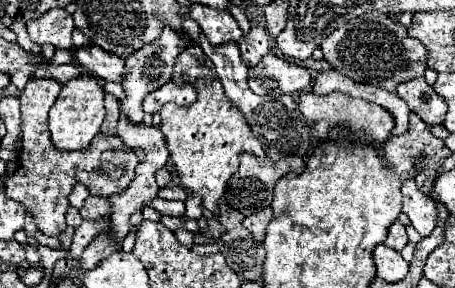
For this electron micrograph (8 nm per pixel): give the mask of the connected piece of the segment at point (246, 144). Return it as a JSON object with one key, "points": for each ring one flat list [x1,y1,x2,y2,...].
{"points":[[190,44,186,50,180,52,172,80,194,84,198,100,188,108,166,104,160,110,162,116,160,130,166,138,170,160,176,166,182,186,194,194,200,194,204,208,218,218,220,216,218,202,220,198,224,198,230,176,238,172,240,154,248,152,254,154,256,158,266,158,266,152,262,144,256,140,256,136,250,132,246,118,230,104,228,96,224,94,222,82,214,72,214,66,210,64,210,58,202,52,198,44]]}

